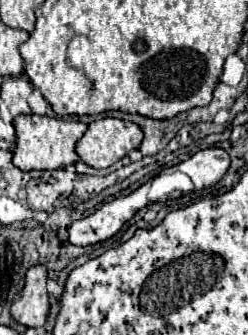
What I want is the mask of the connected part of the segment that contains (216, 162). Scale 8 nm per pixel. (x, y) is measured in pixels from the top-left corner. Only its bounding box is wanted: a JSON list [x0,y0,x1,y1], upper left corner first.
[175,148,229,190]

